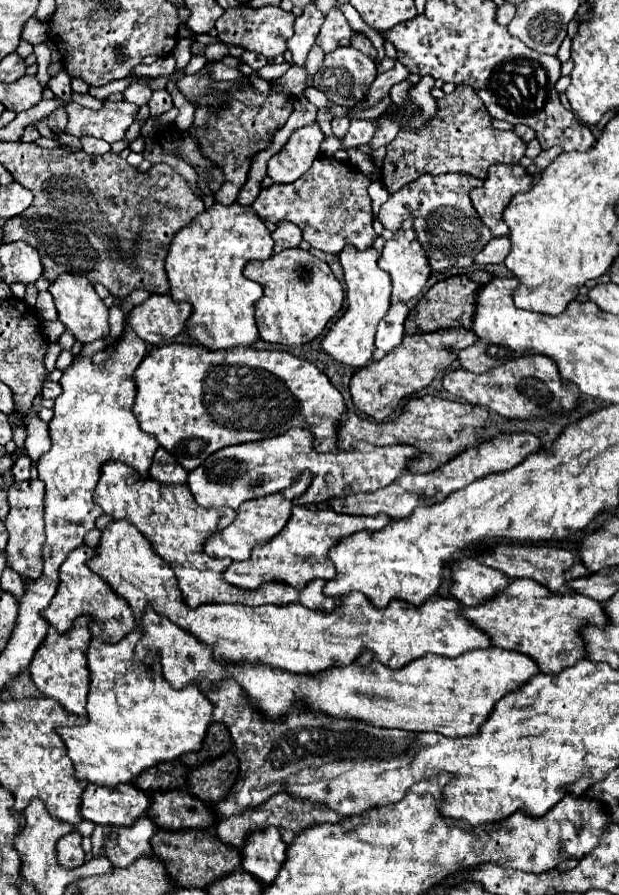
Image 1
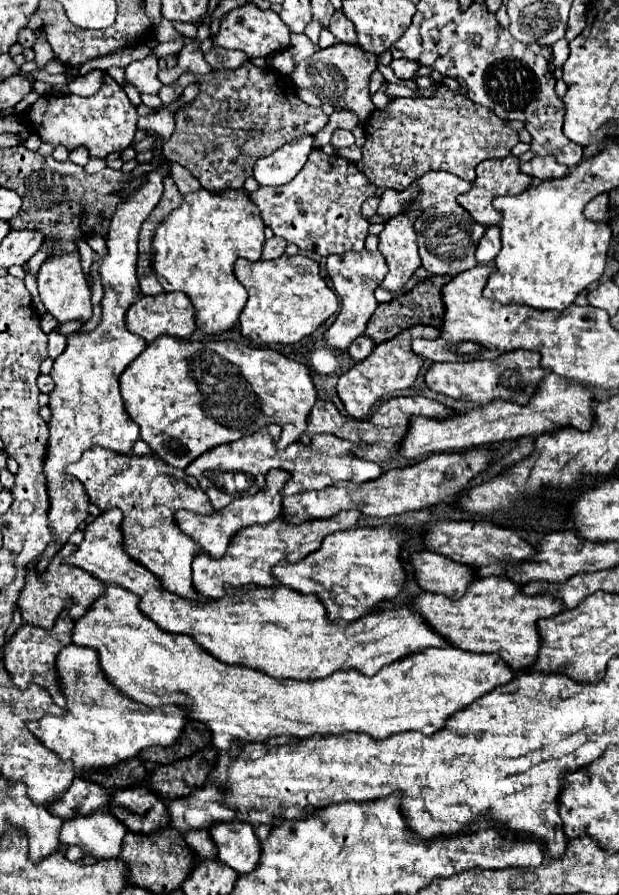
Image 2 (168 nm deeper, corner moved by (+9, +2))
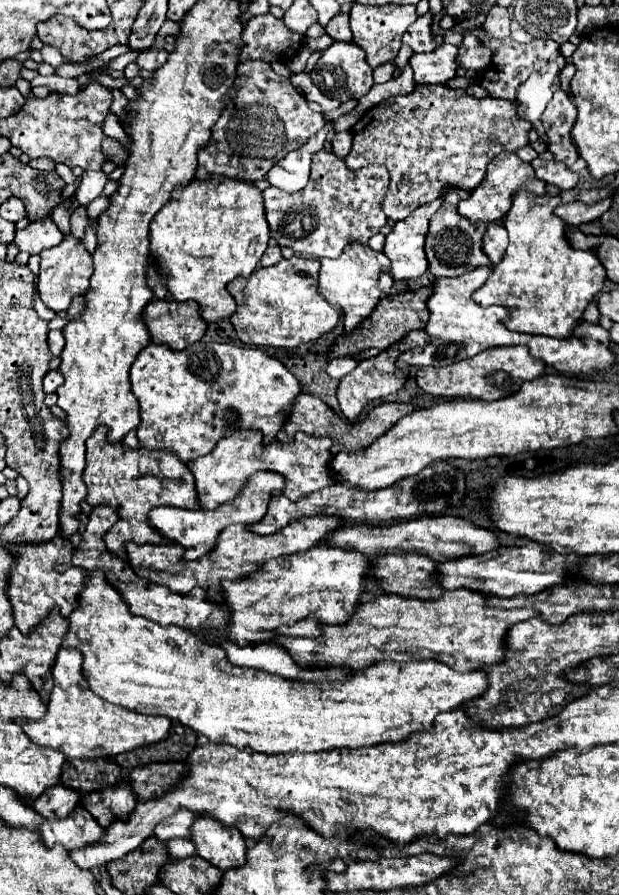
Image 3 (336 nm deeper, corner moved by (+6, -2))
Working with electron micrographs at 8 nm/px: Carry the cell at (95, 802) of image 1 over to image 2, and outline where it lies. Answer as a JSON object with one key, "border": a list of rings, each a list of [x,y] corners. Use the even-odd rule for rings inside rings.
{"border":[[[76,777],[68,791],[56,801],[52,801],[46,809],[60,819],[68,819],[76,815],[94,813],[96,809],[104,809],[106,805],[108,805],[106,789],[100,789],[100,785],[92,785],[92,781]]]}

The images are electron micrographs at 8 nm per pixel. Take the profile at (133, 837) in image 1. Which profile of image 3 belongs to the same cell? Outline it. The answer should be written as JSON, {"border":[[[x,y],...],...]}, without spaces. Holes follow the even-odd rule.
{"border":[[[75,809],[75,813],[69,813],[63,821],[43,821],[39,825],[41,841],[47,847],[53,847],[55,843],[61,843],[65,849],[81,849],[89,845],[97,845],[105,837],[105,829],[87,813],[87,809]]]}

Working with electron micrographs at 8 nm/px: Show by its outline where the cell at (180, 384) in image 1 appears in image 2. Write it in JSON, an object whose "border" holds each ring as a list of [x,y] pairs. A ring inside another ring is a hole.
{"border":[[[162,335],[146,345],[142,355],[136,357],[120,375],[120,389],[128,415],[140,427],[140,439],[148,443],[160,459],[178,469],[186,469],[190,461],[216,445],[232,443],[248,433],[256,433],[256,429],[268,423],[276,423],[286,429],[286,433],[280,433],[280,439],[276,441],[280,449],[286,449],[286,445],[296,443],[300,433],[304,433],[308,413],[316,403],[316,389],[310,373],[298,361],[292,361],[272,349],[250,347],[238,341],[182,341],[170,335]]]}

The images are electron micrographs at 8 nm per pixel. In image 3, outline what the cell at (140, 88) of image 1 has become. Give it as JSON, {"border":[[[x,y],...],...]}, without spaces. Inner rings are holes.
{"border":[[[147,49],[143,55],[139,55],[137,57],[137,65],[141,67],[141,69],[145,69],[145,71],[155,71],[155,69],[159,69],[165,61],[167,61],[167,51],[165,49],[161,49],[161,51],[157,51],[157,49]]]}

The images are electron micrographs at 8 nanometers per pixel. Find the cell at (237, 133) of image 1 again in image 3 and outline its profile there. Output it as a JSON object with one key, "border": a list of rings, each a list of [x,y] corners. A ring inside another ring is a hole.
{"border":[[[265,61],[241,63],[237,67],[237,77],[233,81],[233,89],[235,89],[235,97],[229,97],[227,107],[221,111],[221,117],[213,125],[211,141],[199,153],[199,167],[195,171],[195,179],[209,179],[211,175],[225,175],[225,177],[233,177],[233,179],[241,179],[241,181],[263,179],[267,175],[269,167],[273,167],[289,151],[299,149],[309,137],[313,137],[325,125],[323,113],[315,113],[313,109],[309,109],[307,99],[291,85],[291,79],[277,75],[271,69],[271,65]],[[221,151],[229,153],[231,159],[227,165],[219,167],[215,163],[215,155]]]}

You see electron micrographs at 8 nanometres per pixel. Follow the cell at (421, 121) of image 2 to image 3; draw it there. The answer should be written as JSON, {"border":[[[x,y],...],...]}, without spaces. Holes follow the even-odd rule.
{"border":[[[417,85],[413,93],[391,97],[371,107],[357,125],[351,127],[353,149],[345,157],[345,165],[353,171],[369,163],[385,165],[391,175],[389,191],[381,203],[385,215],[393,221],[409,217],[417,207],[435,201],[445,187],[455,185],[473,191],[485,177],[487,163],[503,151],[517,151],[529,143],[527,133],[533,125],[515,115],[515,103],[505,99],[473,99],[463,89],[449,89],[447,85]]]}

